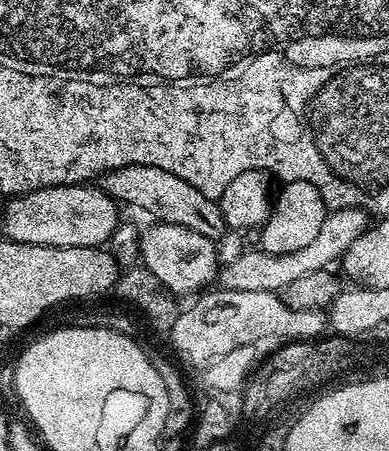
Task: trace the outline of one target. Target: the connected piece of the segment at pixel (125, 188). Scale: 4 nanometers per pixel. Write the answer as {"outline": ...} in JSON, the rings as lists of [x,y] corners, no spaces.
{"outline":[[[126,165],[101,175],[98,186],[117,203],[136,206],[149,212],[155,221],[190,228],[212,241],[218,241],[228,230],[220,205],[215,199],[206,197],[188,181],[166,172],[165,169],[153,165]]]}

